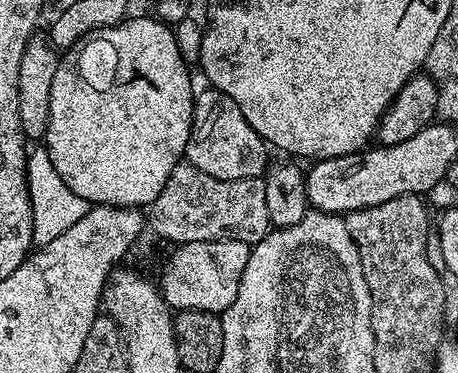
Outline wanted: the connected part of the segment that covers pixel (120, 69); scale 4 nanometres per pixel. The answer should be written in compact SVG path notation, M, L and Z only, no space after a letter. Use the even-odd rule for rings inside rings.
M126 17L115 27L102 27L100 31L92 32L76 50L69 54L73 53L74 55L69 55L66 59L64 56L58 62L55 81L51 85L51 117L43 140L43 146L51 157L51 165L55 165L55 173L63 177L67 189L79 193L79 197L83 197L91 205L148 208L149 204L155 201L155 197L163 193L163 185L167 185L167 177L171 177L171 169L175 169L175 165L185 159L185 150L193 120L195 86L193 87L192 81L189 80L188 69L190 68L176 45L174 28L168 23L162 23L156 17L150 17L150 19Z

